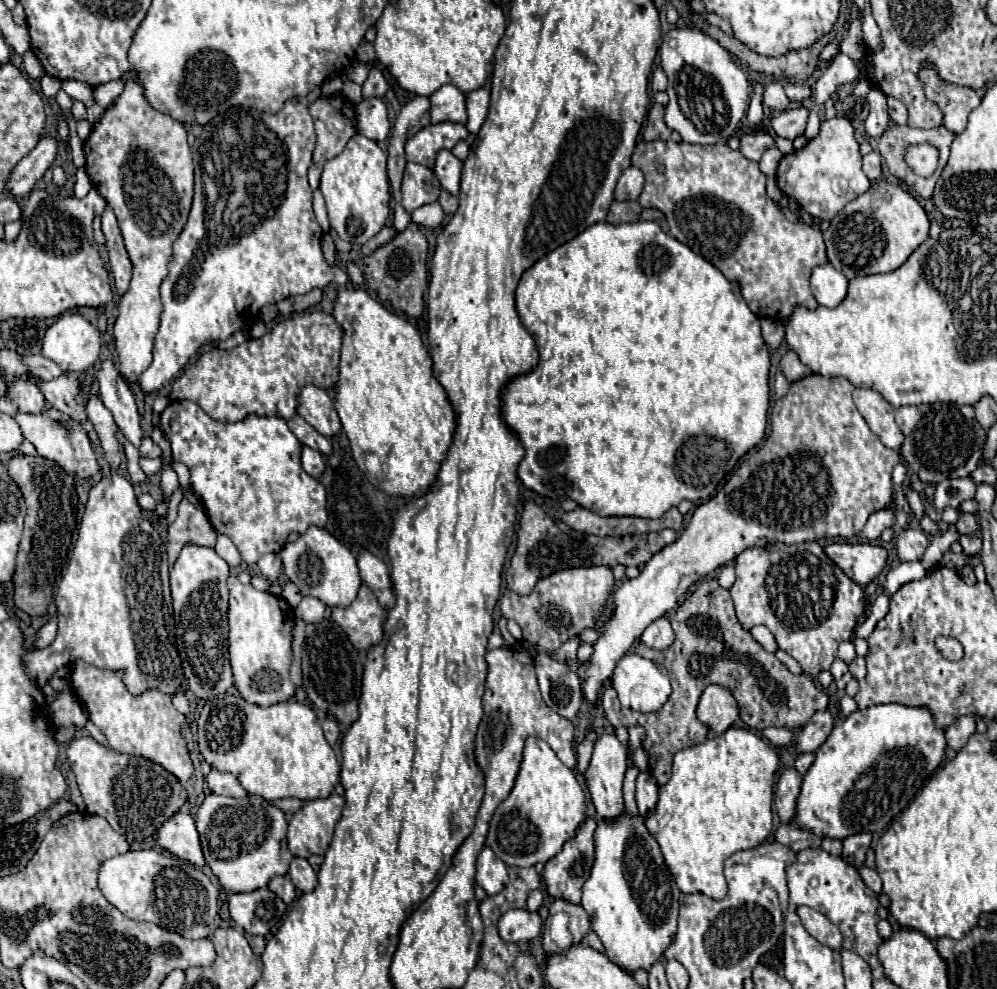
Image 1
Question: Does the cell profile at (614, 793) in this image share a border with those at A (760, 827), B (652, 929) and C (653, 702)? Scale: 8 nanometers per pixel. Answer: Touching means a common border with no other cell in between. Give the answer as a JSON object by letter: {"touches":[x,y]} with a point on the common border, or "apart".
{"A":"apart","B":{"touches":[611,820]},"C":"apart"}

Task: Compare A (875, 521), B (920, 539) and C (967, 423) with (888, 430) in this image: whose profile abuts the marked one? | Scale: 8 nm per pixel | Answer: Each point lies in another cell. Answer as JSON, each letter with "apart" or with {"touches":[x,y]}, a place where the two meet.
{"A":"apart","B":"apart","C":{"touches":[899,428]}}

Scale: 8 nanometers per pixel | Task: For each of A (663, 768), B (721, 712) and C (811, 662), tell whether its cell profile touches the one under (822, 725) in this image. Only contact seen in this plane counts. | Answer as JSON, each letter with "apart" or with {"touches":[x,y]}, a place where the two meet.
{"A":{"touches":[811,720]},"B":"apart","C":"apart"}

